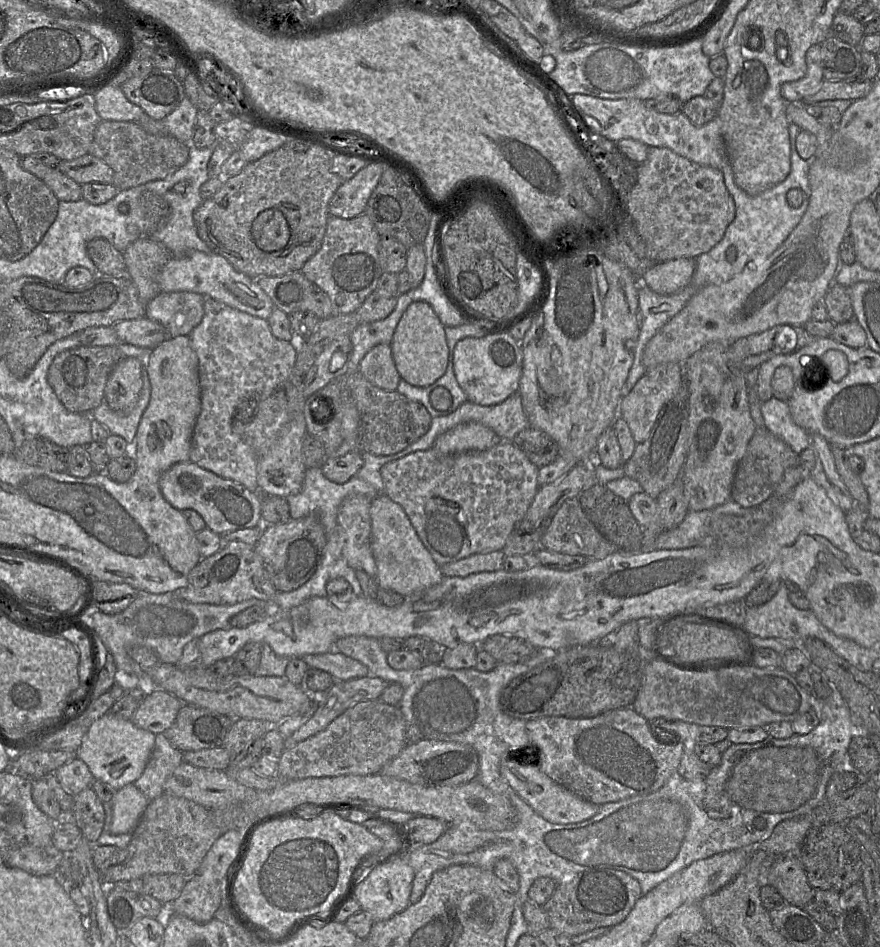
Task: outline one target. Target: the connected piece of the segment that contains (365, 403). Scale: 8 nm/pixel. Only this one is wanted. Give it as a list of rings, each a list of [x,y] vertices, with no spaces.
[[[359,371],[348,375],[349,396],[354,401],[360,416],[359,449],[377,456],[401,452],[427,433],[432,417],[419,402],[397,391],[389,392],[372,385]]]

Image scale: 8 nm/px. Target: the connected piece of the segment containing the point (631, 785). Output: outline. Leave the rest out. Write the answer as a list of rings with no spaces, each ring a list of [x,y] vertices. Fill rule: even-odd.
[[[631,707],[614,709],[591,718],[545,717],[532,719],[531,721],[526,721],[526,731],[530,741],[530,748],[524,750],[522,754],[523,760],[529,762],[530,759],[531,765],[537,765],[538,768],[553,781],[565,787],[580,798],[595,805],[604,805],[606,803],[618,802],[633,796],[647,795],[656,792],[665,784],[667,779],[674,772],[678,772],[678,766],[685,750],[684,743],[677,738],[667,740],[673,741],[673,743],[660,743],[657,741],[651,732],[649,722],[644,717],[637,714]]]

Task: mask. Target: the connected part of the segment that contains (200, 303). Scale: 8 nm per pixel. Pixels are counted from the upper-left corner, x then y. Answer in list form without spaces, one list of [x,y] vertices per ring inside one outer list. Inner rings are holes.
[[[160,292],[146,305],[145,316],[159,322],[169,337],[189,336],[204,316],[206,297],[193,292]]]

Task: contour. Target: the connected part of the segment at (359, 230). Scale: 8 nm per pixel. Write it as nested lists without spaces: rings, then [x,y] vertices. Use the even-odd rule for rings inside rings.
[[[365,214],[351,219],[329,216],[322,245],[301,272],[330,298],[338,314],[355,313],[377,289],[383,274],[378,253],[380,240],[373,222]]]

